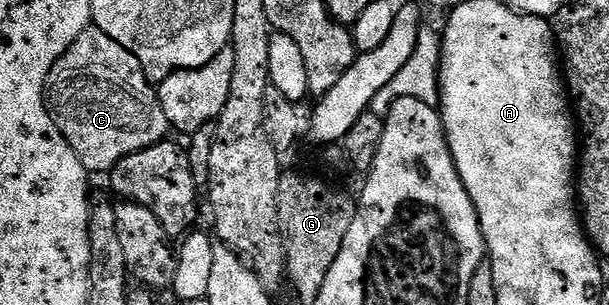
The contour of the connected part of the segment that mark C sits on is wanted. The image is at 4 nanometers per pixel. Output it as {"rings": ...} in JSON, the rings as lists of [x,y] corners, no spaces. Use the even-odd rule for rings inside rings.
{"rings":[[[88,27],[76,42],[52,66],[46,79],[46,109],[54,120],[60,134],[72,146],[76,158],[86,167],[87,173],[109,173],[111,168],[120,162],[120,158],[128,158],[128,154],[136,154],[153,144],[167,139],[171,131],[168,118],[158,101],[158,89],[146,77],[140,62],[120,42],[108,38],[96,27]]]}

